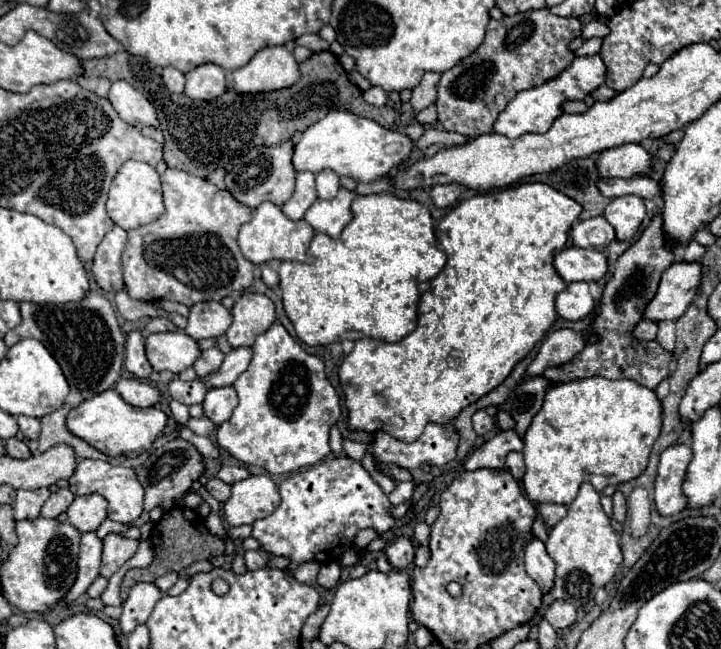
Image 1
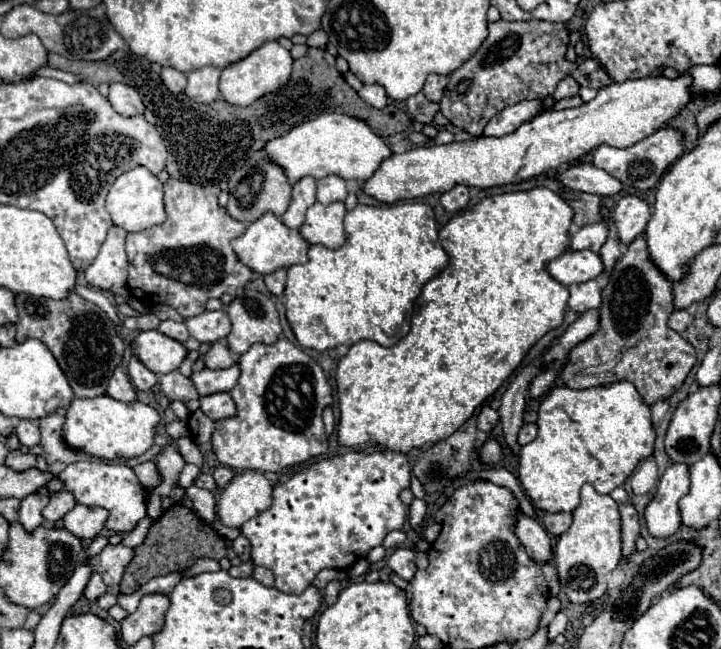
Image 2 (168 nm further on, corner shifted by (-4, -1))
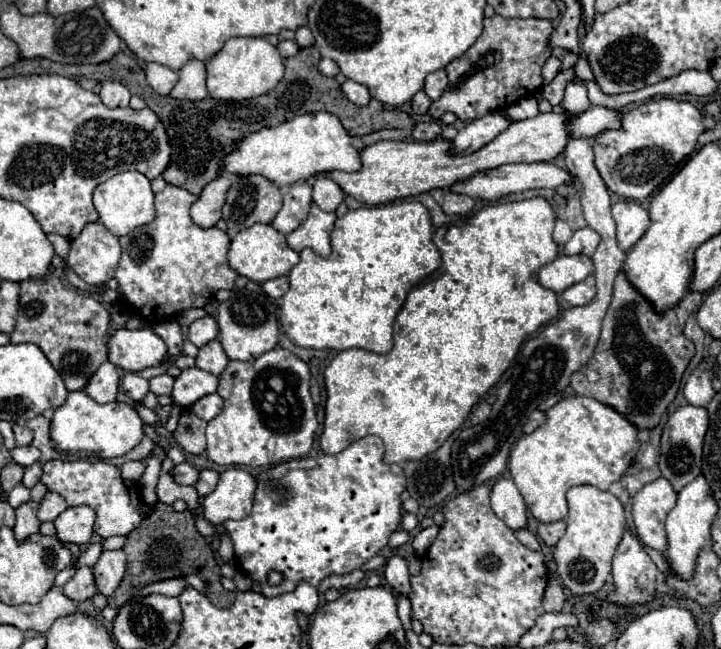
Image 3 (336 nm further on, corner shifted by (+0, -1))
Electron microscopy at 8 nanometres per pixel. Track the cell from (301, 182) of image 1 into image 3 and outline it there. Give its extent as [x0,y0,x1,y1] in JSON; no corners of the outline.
[272,182,312,234]

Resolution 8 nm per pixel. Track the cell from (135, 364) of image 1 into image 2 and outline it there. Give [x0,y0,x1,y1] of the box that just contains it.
[128,356,158,390]

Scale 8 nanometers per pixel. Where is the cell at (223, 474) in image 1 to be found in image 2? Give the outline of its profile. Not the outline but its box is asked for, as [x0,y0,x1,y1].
[214,466,234,490]

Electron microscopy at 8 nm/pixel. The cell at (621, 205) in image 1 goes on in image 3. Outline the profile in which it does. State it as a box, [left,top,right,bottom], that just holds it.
[612,200,650,250]

